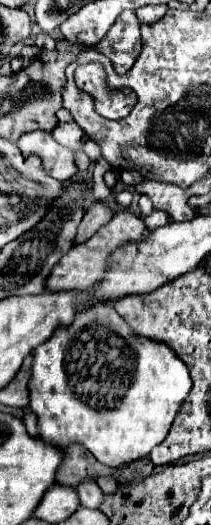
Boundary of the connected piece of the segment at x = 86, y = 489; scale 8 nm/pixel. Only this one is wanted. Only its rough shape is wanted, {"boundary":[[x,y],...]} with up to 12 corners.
{"boundary":[[93,480],[77,486],[85,508],[99,508],[105,500],[101,488]]}

